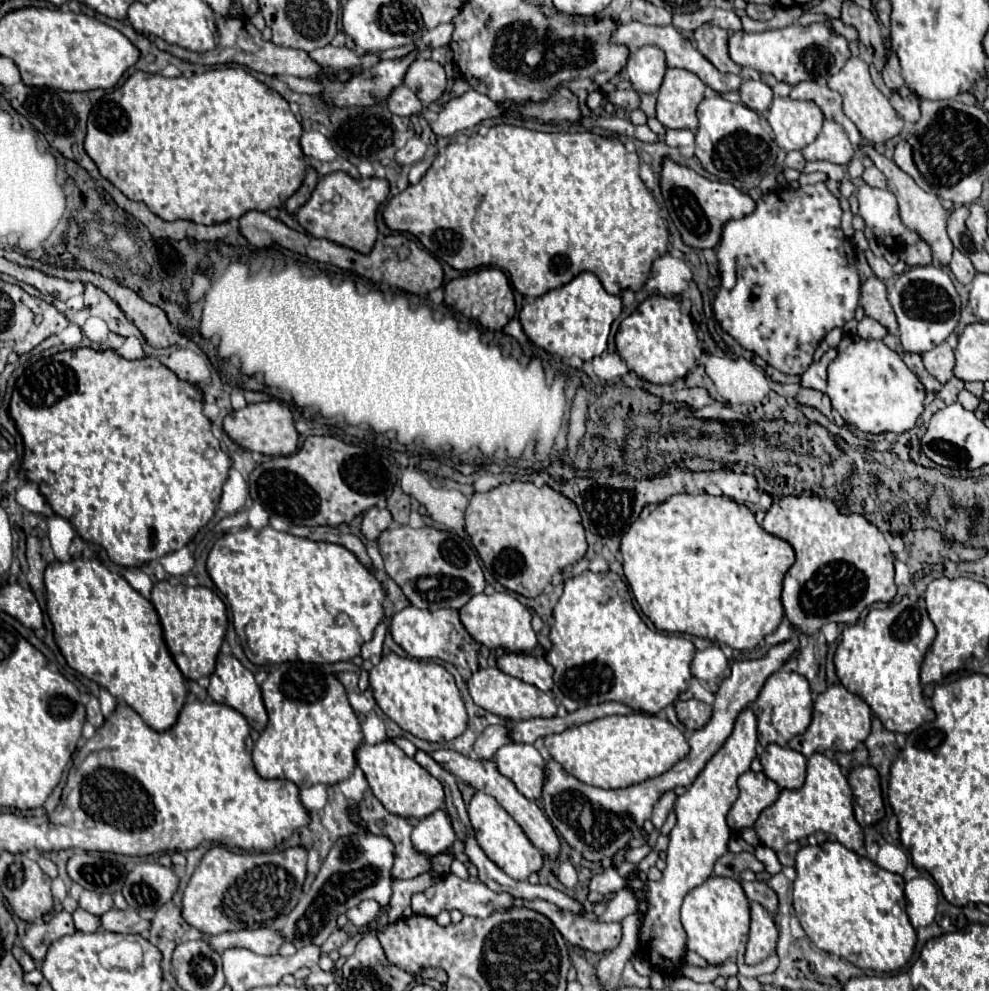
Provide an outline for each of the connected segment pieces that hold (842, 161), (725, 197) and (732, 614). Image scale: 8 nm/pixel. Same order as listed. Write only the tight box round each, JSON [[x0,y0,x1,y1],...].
[[803,121,853,165],[661,159,757,249],[621,493,795,649]]

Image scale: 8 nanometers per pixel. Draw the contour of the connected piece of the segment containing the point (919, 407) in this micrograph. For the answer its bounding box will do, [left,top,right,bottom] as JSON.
[827,335,925,433]

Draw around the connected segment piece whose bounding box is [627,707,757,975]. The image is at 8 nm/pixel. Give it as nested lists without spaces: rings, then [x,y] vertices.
[[[747,707],[735,719],[733,733],[727,737],[723,747],[707,761],[705,769],[697,775],[693,785],[687,789],[685,795],[677,797],[675,813],[677,825],[669,833],[669,847],[667,847],[667,867],[659,881],[643,881],[631,879],[627,889],[635,895],[635,899],[645,901],[647,909],[641,913],[641,927],[639,927],[639,949],[637,955],[651,963],[663,975],[677,975],[683,967],[687,939],[683,925],[679,921],[679,909],[683,897],[697,885],[701,885],[713,873],[713,865],[717,857],[727,853],[727,841],[731,837],[731,829],[727,827],[727,811],[731,803],[735,803],[739,789],[737,777],[743,775],[751,761],[757,757],[757,719],[755,713]]]

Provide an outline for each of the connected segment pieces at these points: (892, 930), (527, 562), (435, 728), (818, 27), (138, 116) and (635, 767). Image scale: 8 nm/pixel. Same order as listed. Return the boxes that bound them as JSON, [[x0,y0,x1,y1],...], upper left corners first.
[[792,841,917,973],[465,481,587,597],[369,653,467,743],[729,23,851,85],[85,67,305,225],[545,715,689,789]]

